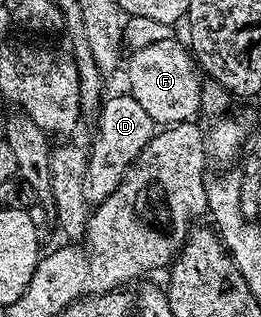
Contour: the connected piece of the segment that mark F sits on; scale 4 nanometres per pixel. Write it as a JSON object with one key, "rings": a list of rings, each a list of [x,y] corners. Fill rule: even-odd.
{"rings":[[[159,38],[156,42],[144,41],[139,50],[131,50],[125,62],[127,82],[132,98],[149,112],[157,124],[170,128],[181,122],[189,122],[200,113],[203,82],[197,63],[188,47],[175,38]]]}

